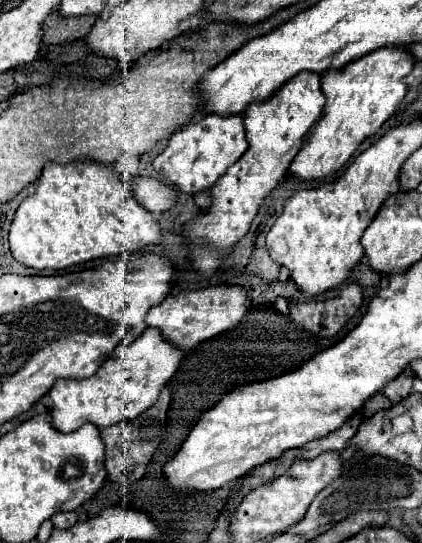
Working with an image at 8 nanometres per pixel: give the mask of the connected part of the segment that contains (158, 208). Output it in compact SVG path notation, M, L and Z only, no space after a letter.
M135 176L135 178L125 178L125 182L135 192L135 200L157 218L165 210L173 208L177 202L177 190L157 178Z

